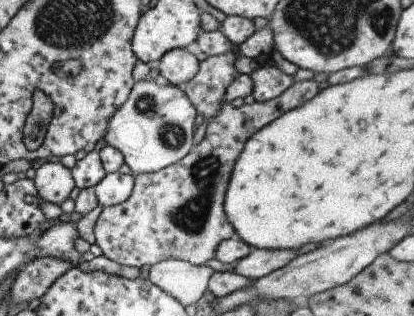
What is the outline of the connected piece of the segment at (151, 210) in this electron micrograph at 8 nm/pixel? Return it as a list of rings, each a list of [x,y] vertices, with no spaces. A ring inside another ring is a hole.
[[[237,47],[220,56],[208,56],[199,62],[194,77],[180,87],[194,105],[196,114],[210,121],[206,133],[202,141],[192,146],[177,163],[156,172],[137,174],[130,196],[123,203],[102,209],[93,228],[95,244],[102,256],[120,265],[137,268],[168,259],[202,266],[213,258],[220,241],[235,237],[223,213],[223,198],[233,164],[246,141],[262,127],[286,111],[303,105],[320,91],[312,79],[296,81],[274,100],[244,104],[236,109],[230,104],[220,106],[226,87],[238,75],[233,67],[238,57]]]

